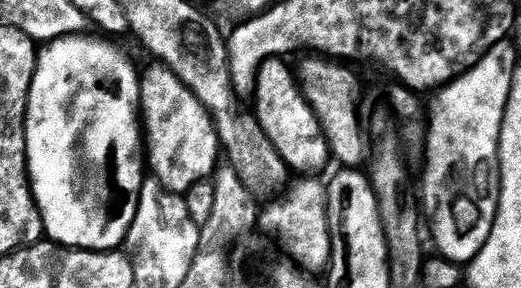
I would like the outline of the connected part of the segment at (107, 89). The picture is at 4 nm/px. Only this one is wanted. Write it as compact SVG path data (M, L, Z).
M72 36L56 39L38 51L35 75L27 101L27 172L31 180L31 191L43 217L43 229L50 241L76 250L115 252L126 243L127 230L133 224L139 207L141 188L145 181L145 158L141 153L141 78L135 75L126 58L111 46L93 42L87 36Z

